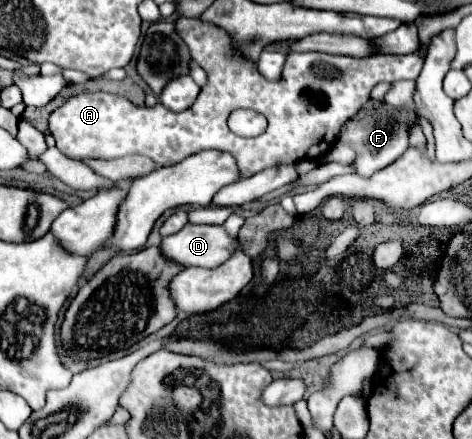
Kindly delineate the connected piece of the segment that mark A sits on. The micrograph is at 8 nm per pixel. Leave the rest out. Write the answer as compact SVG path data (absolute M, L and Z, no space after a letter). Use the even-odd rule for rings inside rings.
M178 17L176 33L182 37L182 41L188 45L192 59L206 71L208 83L202 87L200 95L196 97L194 105L182 113L172 113L164 105L154 107L138 107L124 95L112 95L112 93L80 93L70 97L62 107L58 107L50 115L50 133L56 139L56 147L70 159L118 159L126 155L146 155L154 159L160 167L164 165L176 165L180 159L186 159L198 151L204 149L216 149L230 153L238 161L238 169L242 177L252 177L254 173L272 167L282 165L286 161L300 161L300 159L316 159L324 155L332 143L336 141L336 133L340 131L342 123L358 113L358 109L368 101L368 95L374 85L382 81L398 81L398 79L416 79L420 75L420 69L424 65L424 57L428 51L428 45L408 55L378 55L378 57L344 57L344 55L328 55L328 53L290 53L284 63L284 73L278 81L266 81L262 73L258 73L256 63L246 59L242 53L234 49L234 39L230 39L230 33L226 29L202 21L200 17ZM234 109L254 109L262 113L268 119L268 129L254 139L244 139L234 135L226 119Z

